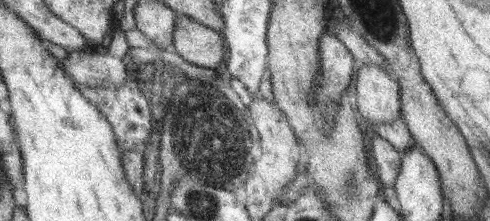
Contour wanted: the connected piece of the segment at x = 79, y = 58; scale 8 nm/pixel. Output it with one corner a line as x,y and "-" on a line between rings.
116,30
112,34
112,44
108,54
98,54
94,50
80,52
74,50
68,54
66,62
62,66
68,70
68,74
86,86
98,86
102,82
124,86
128,84
130,74
134,72
130,66
124,64
124,54
128,54
132,48
126,42
126,34
122,30

